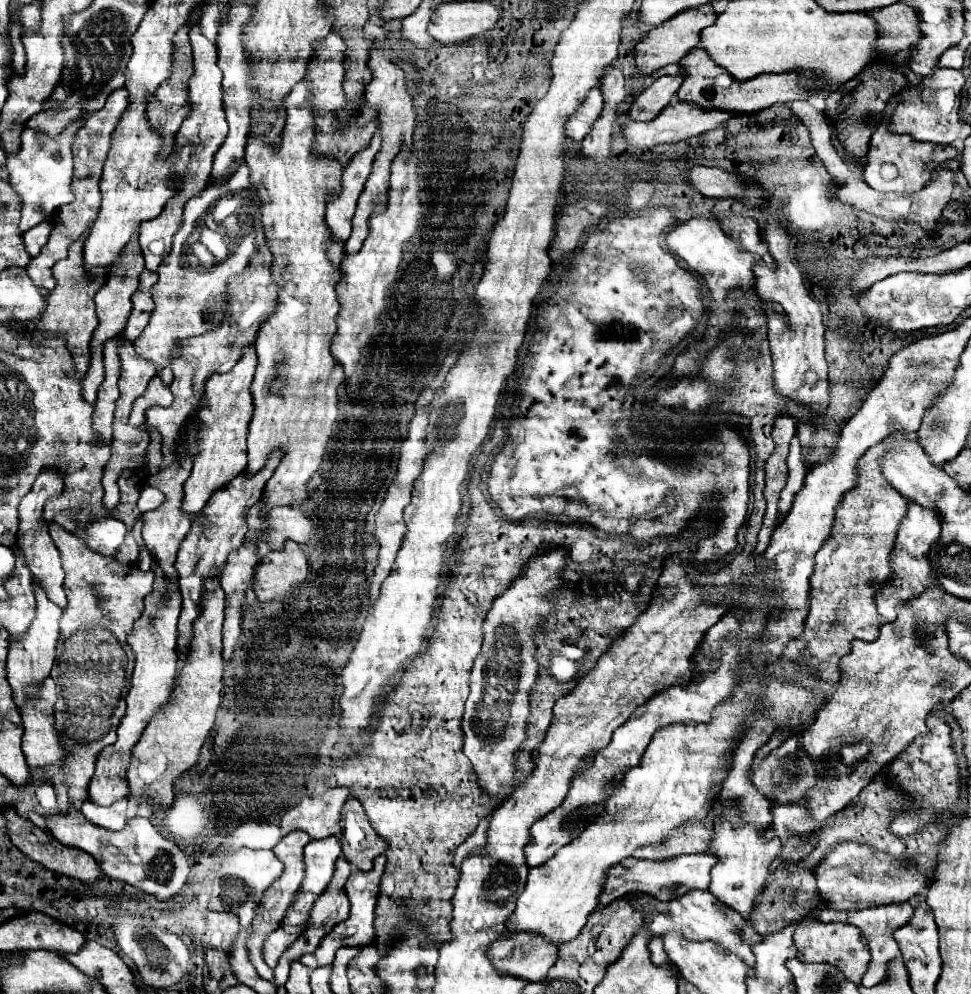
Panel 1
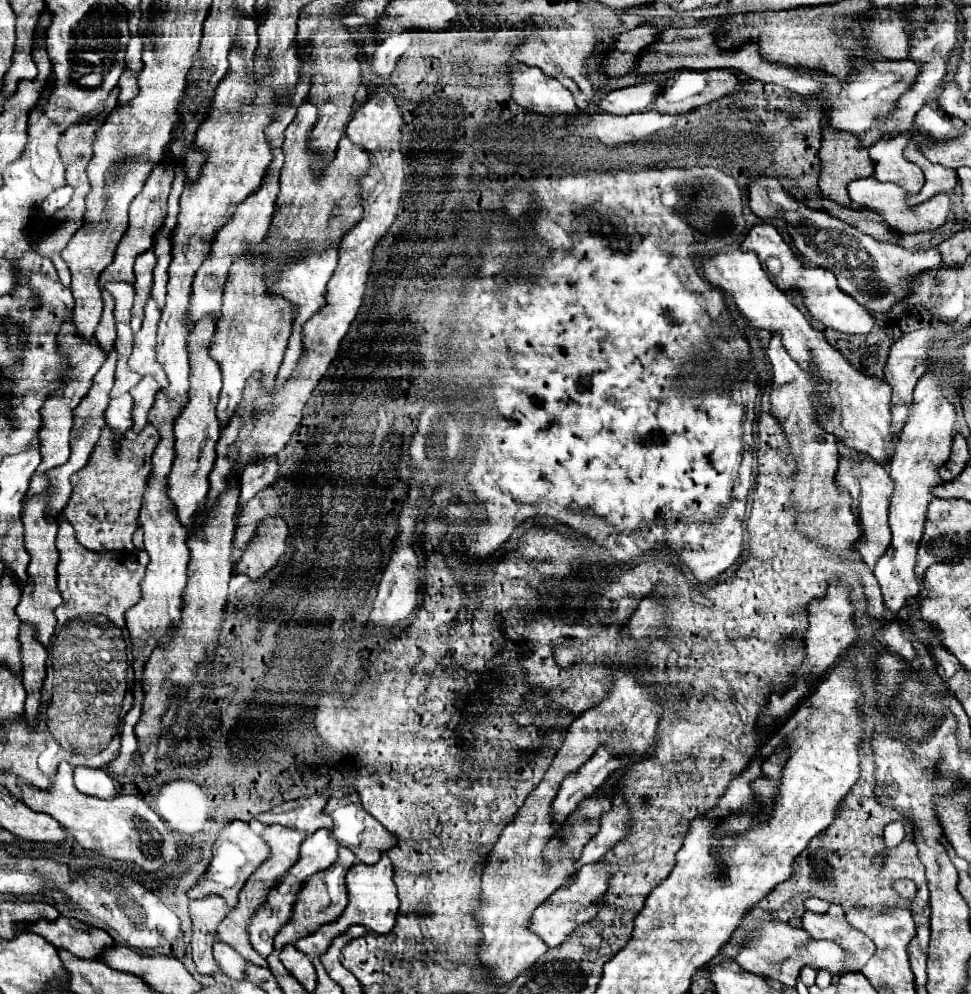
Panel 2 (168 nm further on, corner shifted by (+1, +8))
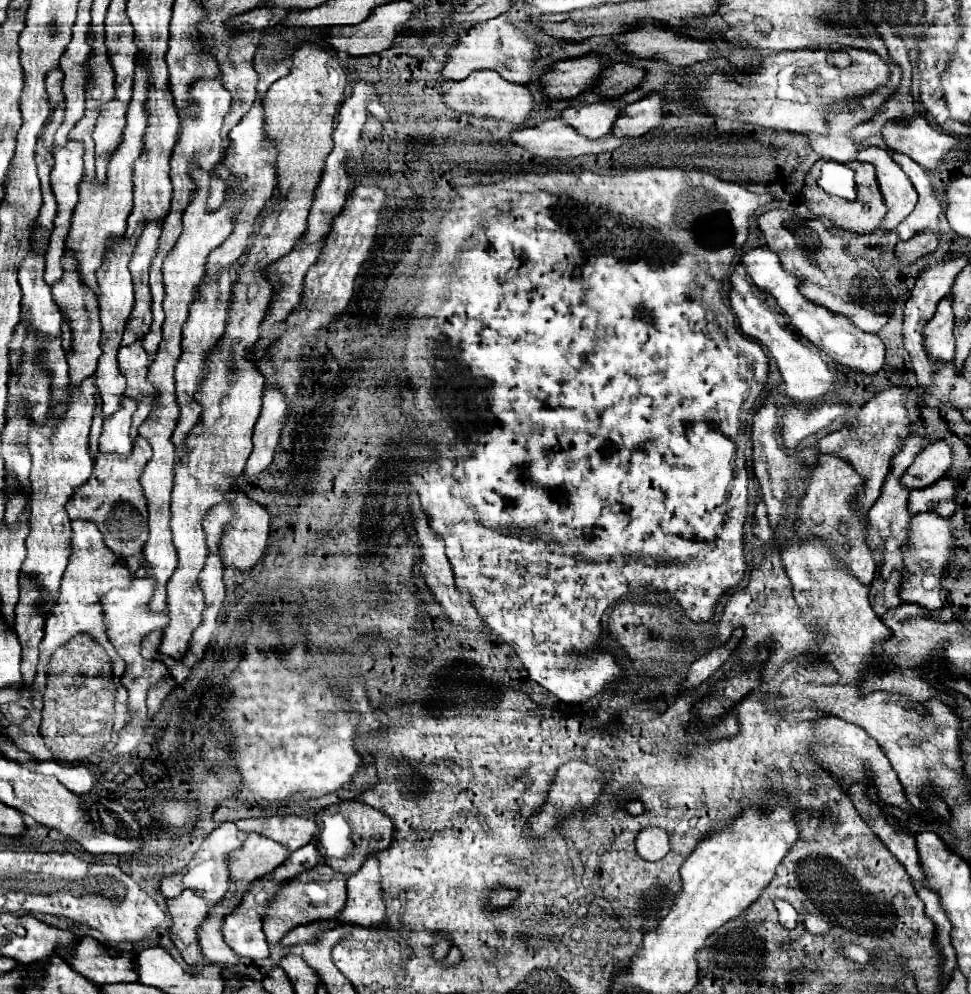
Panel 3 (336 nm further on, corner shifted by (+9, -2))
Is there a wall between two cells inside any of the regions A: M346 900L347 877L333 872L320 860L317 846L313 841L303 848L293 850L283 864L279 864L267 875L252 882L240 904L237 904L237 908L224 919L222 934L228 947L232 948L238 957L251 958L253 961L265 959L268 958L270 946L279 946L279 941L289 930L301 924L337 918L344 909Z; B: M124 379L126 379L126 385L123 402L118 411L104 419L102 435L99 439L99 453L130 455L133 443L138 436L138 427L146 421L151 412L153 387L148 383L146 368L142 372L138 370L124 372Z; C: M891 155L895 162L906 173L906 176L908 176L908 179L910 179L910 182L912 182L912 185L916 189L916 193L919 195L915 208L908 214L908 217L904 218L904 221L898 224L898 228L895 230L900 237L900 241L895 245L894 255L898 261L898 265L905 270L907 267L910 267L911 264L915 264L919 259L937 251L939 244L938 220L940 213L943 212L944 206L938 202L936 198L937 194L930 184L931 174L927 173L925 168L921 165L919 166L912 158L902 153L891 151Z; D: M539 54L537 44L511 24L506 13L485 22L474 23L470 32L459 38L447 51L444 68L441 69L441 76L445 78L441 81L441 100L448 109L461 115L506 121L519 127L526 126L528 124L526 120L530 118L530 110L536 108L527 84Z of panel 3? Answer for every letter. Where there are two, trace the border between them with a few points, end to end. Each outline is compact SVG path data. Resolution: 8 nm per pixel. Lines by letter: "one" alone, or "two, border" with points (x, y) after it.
A: two, border (320, 860), (313, 866), (296, 873), (269, 900), (262, 920), (262, 930), (269, 946)
B: two, border (124, 398), (130, 398), (136, 404), (136, 408), (131, 415), (128, 432), (132, 443)
C: two, border (937, 235), (931, 231), (921, 231), (909, 239), (900, 241)
D: two, border (445, 79), (459, 79), (476, 69), (492, 69), (508, 81), (526, 85)

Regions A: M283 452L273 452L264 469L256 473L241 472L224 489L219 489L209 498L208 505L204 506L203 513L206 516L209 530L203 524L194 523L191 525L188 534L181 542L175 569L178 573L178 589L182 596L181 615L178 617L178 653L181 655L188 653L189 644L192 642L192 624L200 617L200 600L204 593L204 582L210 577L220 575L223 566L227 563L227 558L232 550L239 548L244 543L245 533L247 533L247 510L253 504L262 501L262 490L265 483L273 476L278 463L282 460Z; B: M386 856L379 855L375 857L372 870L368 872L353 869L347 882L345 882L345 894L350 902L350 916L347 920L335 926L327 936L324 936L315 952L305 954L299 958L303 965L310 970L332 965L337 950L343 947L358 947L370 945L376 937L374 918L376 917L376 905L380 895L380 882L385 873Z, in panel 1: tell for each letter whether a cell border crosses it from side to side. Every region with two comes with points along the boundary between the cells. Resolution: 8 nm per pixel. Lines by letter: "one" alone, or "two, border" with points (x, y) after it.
A: one
B: one

